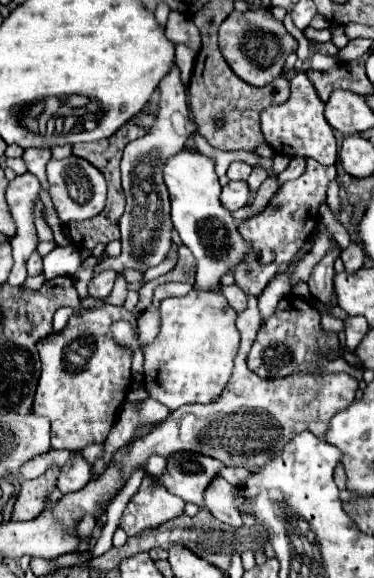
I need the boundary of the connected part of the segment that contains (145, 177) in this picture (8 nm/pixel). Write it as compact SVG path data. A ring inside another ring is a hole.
M174 66L166 78L160 82L160 102L156 112L156 122L152 124L150 132L124 148L122 156L122 188L126 194L126 210L120 218L120 232L122 232L122 252L116 258L106 258L94 270L110 268L116 272L122 270L138 270L146 272L152 266L158 266L172 248L172 220L170 220L170 198L166 192L166 184L162 180L162 164L166 158L178 154L184 146L188 136L196 132L188 116L188 102L186 102L186 86L180 82L180 72Z

